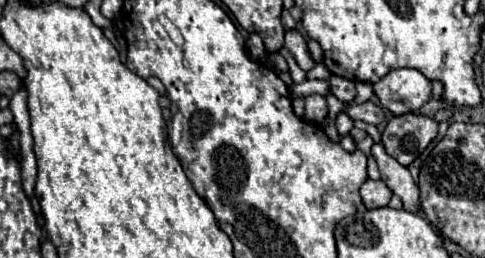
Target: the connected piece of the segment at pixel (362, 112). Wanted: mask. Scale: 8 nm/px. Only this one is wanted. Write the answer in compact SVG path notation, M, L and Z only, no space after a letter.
M366 101L366 103L360 103L360 105L354 105L354 107L348 107L346 109L348 117L352 117L354 121L360 119L364 123L370 123L370 125L380 125L384 121L384 111L380 105L374 105L372 101Z

